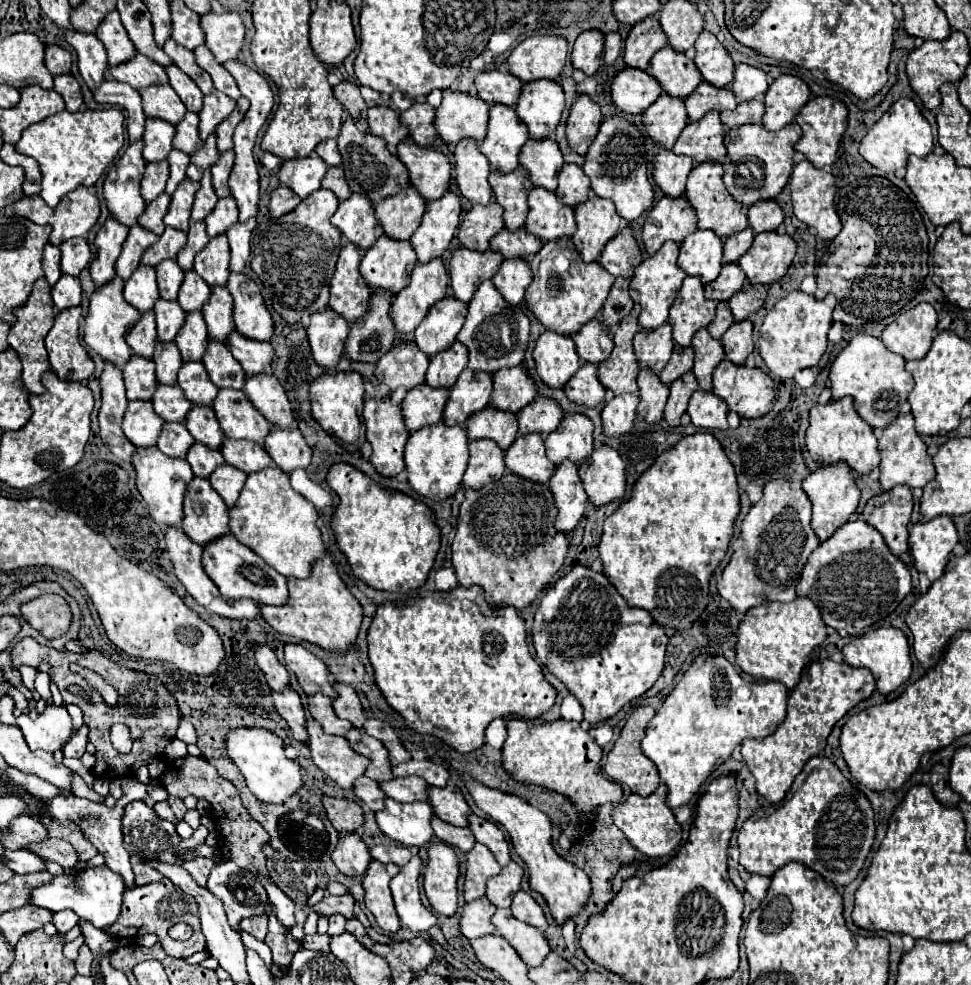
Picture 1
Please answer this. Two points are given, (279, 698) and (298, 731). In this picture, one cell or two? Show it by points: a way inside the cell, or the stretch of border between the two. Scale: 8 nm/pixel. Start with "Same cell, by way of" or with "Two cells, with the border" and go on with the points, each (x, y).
Same cell, by way of (295, 710)

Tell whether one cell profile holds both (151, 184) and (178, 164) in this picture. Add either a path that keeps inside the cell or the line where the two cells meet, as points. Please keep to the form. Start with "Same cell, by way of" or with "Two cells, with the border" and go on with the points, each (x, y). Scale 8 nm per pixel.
Two cells, with the border (165, 192), (166, 183), (168, 182), (169, 177), (169, 163), (167, 160)

